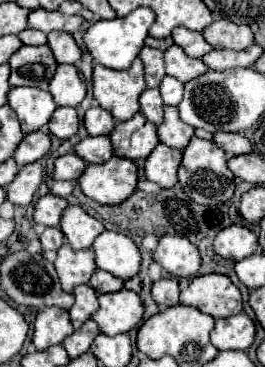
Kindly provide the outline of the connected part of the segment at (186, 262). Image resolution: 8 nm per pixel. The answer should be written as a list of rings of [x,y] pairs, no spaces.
[[[164,235],[154,251],[154,261],[174,277],[194,277],[200,267],[200,253],[188,239]]]

